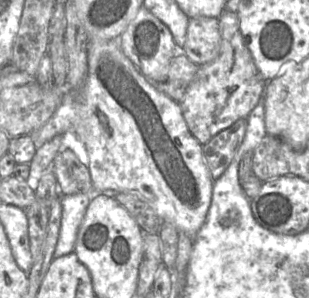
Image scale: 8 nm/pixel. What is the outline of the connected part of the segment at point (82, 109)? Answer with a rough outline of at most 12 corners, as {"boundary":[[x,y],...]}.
{"boundary":[[118,39],[30,134],[72,131],[95,193],[194,238],[214,180],[179,102]]}

